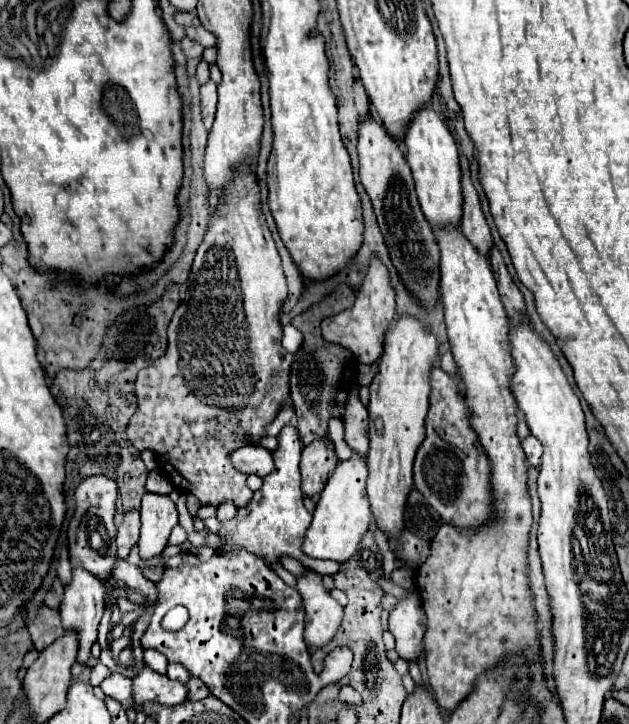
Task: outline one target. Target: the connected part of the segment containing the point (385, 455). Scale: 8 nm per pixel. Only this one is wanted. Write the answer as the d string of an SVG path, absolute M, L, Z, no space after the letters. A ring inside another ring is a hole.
M396 317L386 333L380 371L370 385L370 451L368 463L368 499L376 527L390 539L404 531L404 507L412 491L412 463L424 441L424 419L428 413L430 371L438 357L436 337L426 333L420 321Z

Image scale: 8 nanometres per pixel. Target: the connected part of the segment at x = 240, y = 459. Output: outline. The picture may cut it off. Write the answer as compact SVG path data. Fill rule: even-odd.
M246 445L234 451L232 463L234 467L238 467L238 471L254 473L258 477L266 477L270 471L274 471L272 453L264 447L254 447L254 445Z

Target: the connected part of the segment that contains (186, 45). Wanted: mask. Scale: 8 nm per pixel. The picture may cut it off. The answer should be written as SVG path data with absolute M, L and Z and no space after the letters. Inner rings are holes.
M184 37L184 39L182 39L182 51L184 51L184 55L186 55L188 59L192 59L192 57L202 57L204 47L202 47L200 43L192 41L190 37Z

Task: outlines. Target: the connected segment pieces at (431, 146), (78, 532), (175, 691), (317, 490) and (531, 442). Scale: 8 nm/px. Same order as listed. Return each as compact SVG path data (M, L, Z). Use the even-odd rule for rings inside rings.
M424 107L408 125L404 137L408 165L416 181L416 193L420 207L432 227L456 229L462 219L462 173L460 173L460 155L458 145L446 127L446 123L434 113L432 107Z
M102 475L90 477L90 479L84 479L76 487L74 499L76 499L76 513L74 513L74 517L70 521L70 529L68 529L68 549L70 549L72 567L82 567L84 571L92 573L100 581L106 581L118 559L116 525L114 525L118 487L112 479L106 479Z
M144 667L134 679L134 701L142 703L162 703L162 705L182 705L188 701L188 687L184 683L170 681L166 675Z
M318 439L302 449L300 475L302 475L302 493L304 497L318 497L328 481L328 475L336 467L338 457L334 445L328 439Z
M530 435L522 441L522 447L524 447L524 453L528 457L528 465L538 469L540 467L540 457L542 457L542 443L538 443L538 439L534 435Z

